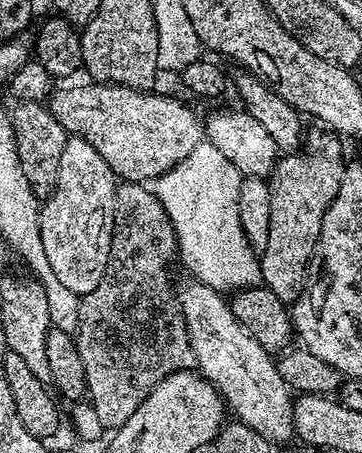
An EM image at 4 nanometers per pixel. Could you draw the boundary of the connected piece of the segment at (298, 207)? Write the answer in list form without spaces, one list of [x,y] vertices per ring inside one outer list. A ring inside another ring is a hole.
[[[308,129],[301,149],[284,153],[269,175],[269,240],[261,247],[261,282],[284,304],[294,303],[304,289],[307,261],[316,253],[325,212],[343,179],[345,161],[340,135],[319,129]]]

